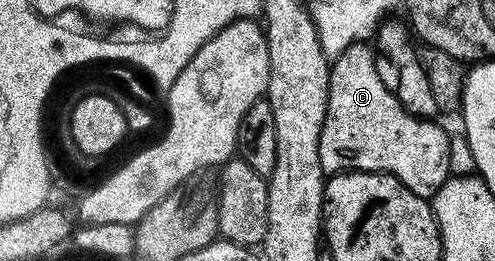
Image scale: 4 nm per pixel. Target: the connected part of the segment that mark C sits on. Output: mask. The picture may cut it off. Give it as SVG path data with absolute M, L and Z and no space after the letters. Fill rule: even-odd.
M367 42L350 44L331 64L331 81L327 113L321 130L319 153L324 173L334 174L354 170L356 172L388 172L395 176L413 194L434 197L441 185L449 178L447 167L451 164L451 140L434 119L414 116L397 102L395 95L381 82L376 53Z

